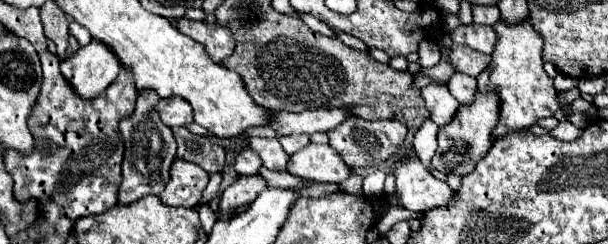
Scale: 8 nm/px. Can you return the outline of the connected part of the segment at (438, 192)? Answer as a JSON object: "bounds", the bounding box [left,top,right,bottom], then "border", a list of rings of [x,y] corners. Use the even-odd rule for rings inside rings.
{"bounds":[398,150,454,212],"border":[[[408,150],[408,156],[414,160],[410,160],[408,166],[398,170],[398,202],[402,202],[404,206],[412,206],[412,212],[428,212],[428,208],[440,208],[448,204],[454,198],[454,190],[446,182],[434,178],[422,166],[414,150]]]}

